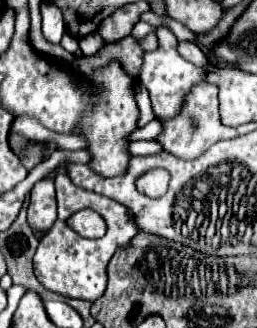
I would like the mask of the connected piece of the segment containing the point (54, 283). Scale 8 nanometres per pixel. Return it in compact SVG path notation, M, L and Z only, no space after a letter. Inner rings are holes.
M59 168L57 180L55 180L55 188L57 188L57 206L59 206L59 218L53 224L53 228L49 232L43 234L43 238L39 240L39 248L33 256L33 266L35 266L35 276L39 278L39 282L57 292L63 294L67 298L79 298L79 300L87 300L87 302L95 302L97 298L103 296L105 288L107 288L107 264L111 260L111 256L115 254L115 250L123 244L129 244L131 238L137 234L135 222L129 214L129 210L125 206L121 206L119 202L105 198L101 194L71 186L71 180L67 178L67 174L63 172L63 168ZM81 208L91 208L95 212L99 212L105 222L107 222L107 234L99 240L87 240L83 236L79 236L75 230L71 230L67 226L67 218L71 214L75 214Z

